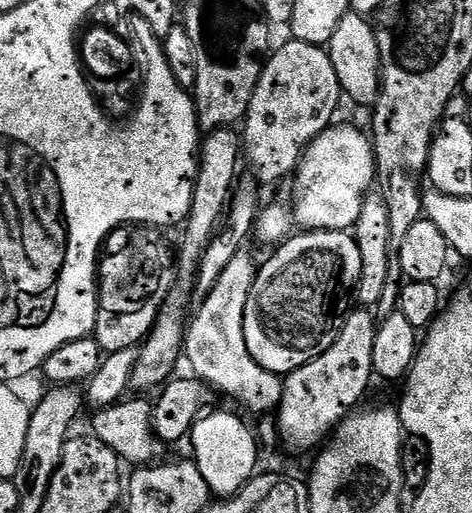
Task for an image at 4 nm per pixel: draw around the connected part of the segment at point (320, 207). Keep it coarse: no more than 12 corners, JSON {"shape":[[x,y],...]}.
{"shape":[[331,125],[292,175],[299,231],[349,231],[375,185],[371,135]]}

